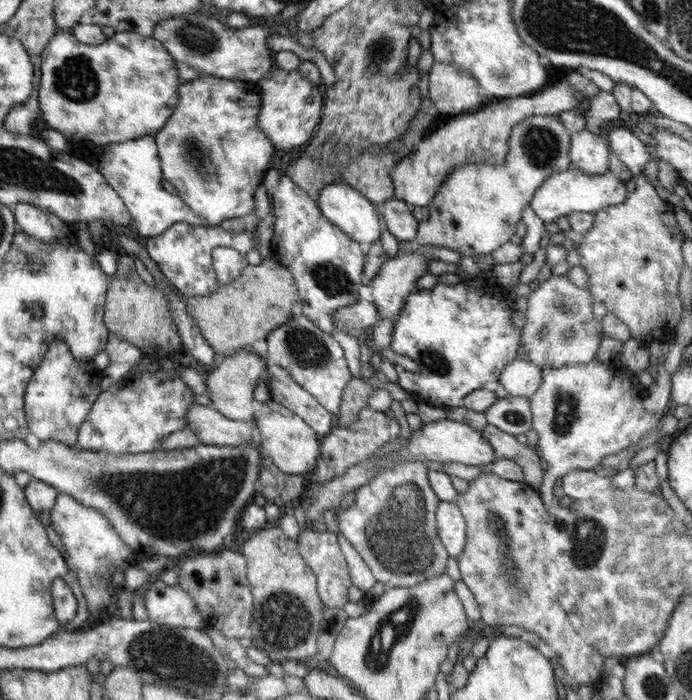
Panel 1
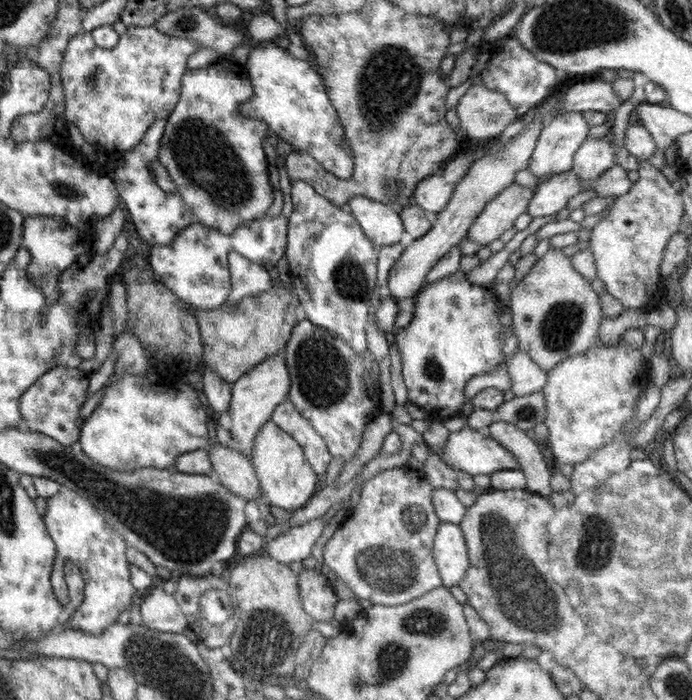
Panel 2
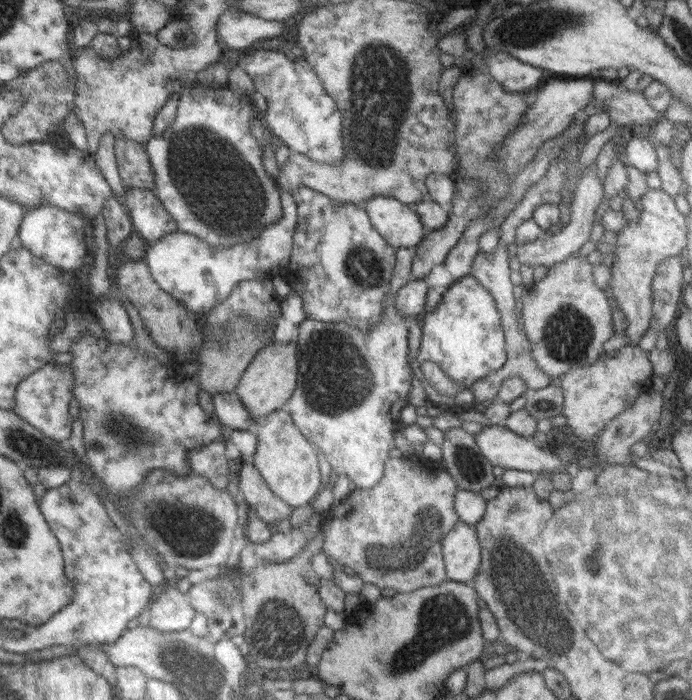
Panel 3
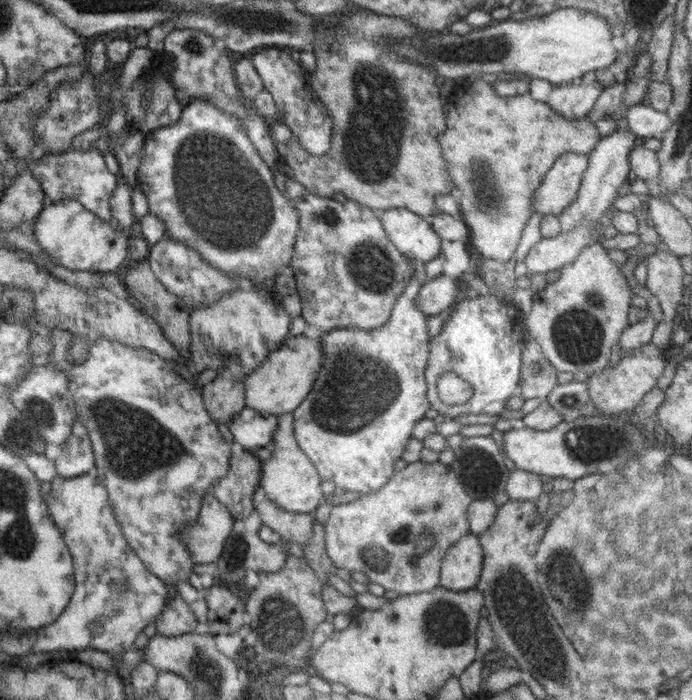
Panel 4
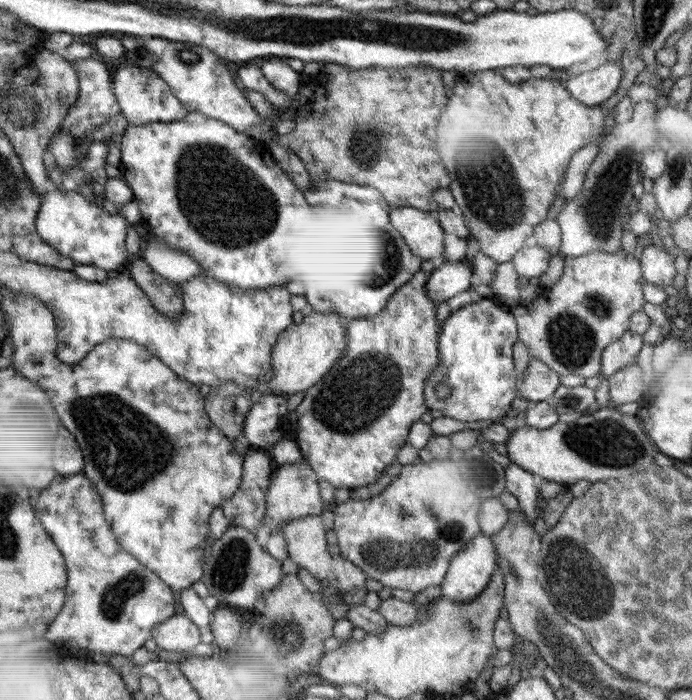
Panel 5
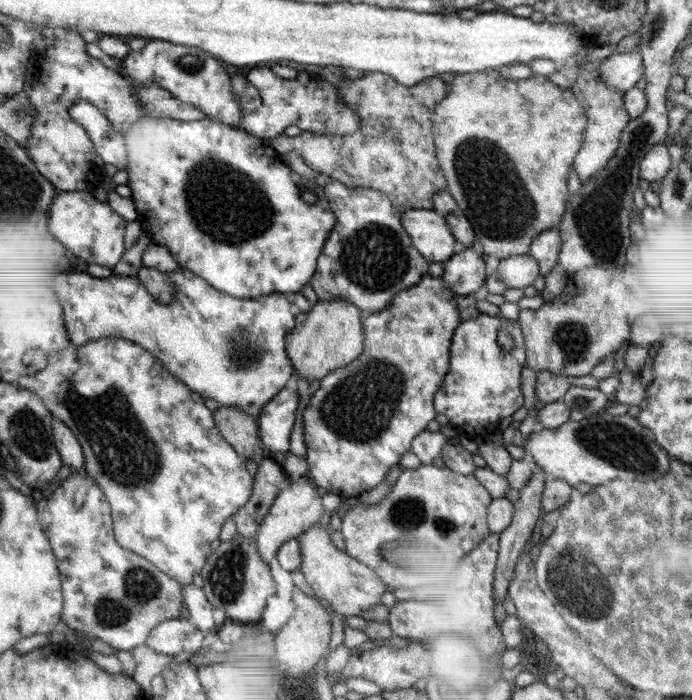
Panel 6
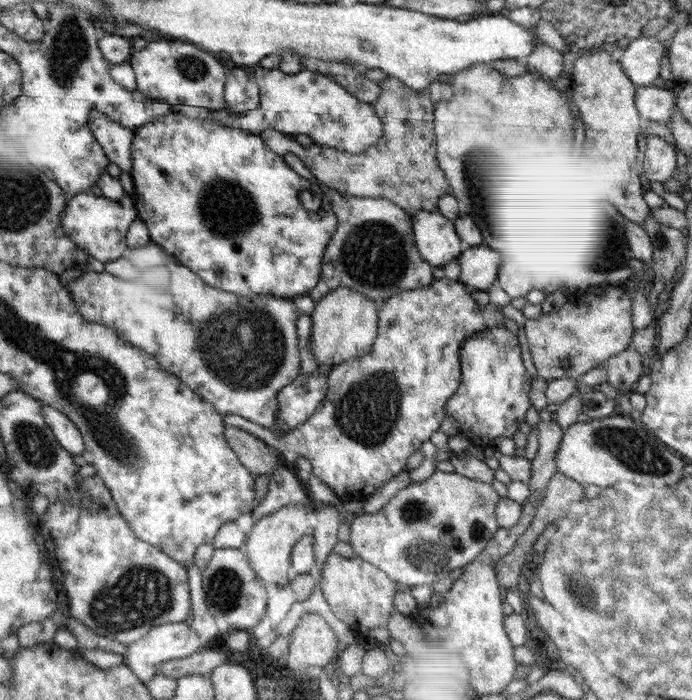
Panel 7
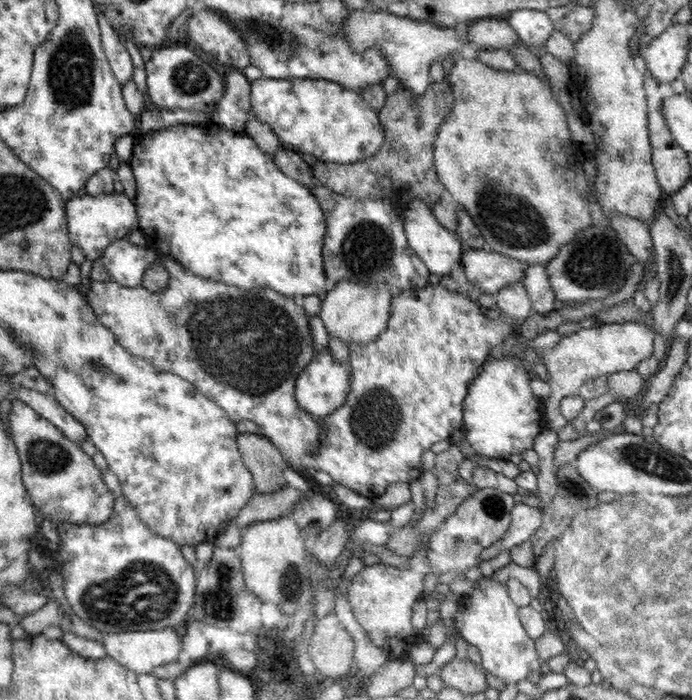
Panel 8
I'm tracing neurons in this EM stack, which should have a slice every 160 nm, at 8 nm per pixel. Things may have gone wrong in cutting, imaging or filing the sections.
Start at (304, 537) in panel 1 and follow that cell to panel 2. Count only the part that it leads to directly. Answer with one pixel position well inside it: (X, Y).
(320, 600)

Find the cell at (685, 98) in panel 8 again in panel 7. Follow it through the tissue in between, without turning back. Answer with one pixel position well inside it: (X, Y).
(655, 104)

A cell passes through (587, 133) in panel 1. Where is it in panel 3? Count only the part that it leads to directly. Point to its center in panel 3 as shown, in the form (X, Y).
(549, 251)

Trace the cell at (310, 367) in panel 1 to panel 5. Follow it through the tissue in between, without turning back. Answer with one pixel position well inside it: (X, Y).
(350, 426)

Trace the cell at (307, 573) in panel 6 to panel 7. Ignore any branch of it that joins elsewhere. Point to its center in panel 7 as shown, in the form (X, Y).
(362, 596)

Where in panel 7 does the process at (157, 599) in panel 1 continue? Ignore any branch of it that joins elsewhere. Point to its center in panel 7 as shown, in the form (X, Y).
(172, 641)

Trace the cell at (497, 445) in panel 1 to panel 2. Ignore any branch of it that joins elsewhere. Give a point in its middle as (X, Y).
(531, 463)

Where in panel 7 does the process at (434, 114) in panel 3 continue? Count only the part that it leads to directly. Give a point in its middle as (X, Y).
(403, 167)

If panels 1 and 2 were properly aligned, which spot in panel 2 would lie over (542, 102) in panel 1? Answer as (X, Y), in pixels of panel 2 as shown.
(557, 104)

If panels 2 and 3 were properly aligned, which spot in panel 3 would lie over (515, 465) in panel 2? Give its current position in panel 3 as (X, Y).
(520, 460)

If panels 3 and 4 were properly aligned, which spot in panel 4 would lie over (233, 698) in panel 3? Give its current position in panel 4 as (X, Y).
(233, 688)

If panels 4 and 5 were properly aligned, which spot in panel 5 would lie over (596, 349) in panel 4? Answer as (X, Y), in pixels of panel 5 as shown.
(587, 352)

